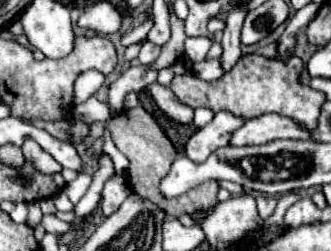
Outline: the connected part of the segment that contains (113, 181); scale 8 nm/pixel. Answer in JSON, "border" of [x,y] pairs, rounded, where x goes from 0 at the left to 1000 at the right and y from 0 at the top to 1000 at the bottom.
{"border":[[[332,701],[326,725],[314,733],[314,757],[308,757],[308,837],[314,837],[314,861],[350,845],[363,829],[363,813],[393,781],[393,749],[387,749],[387,725],[381,709],[369,701]]]}

